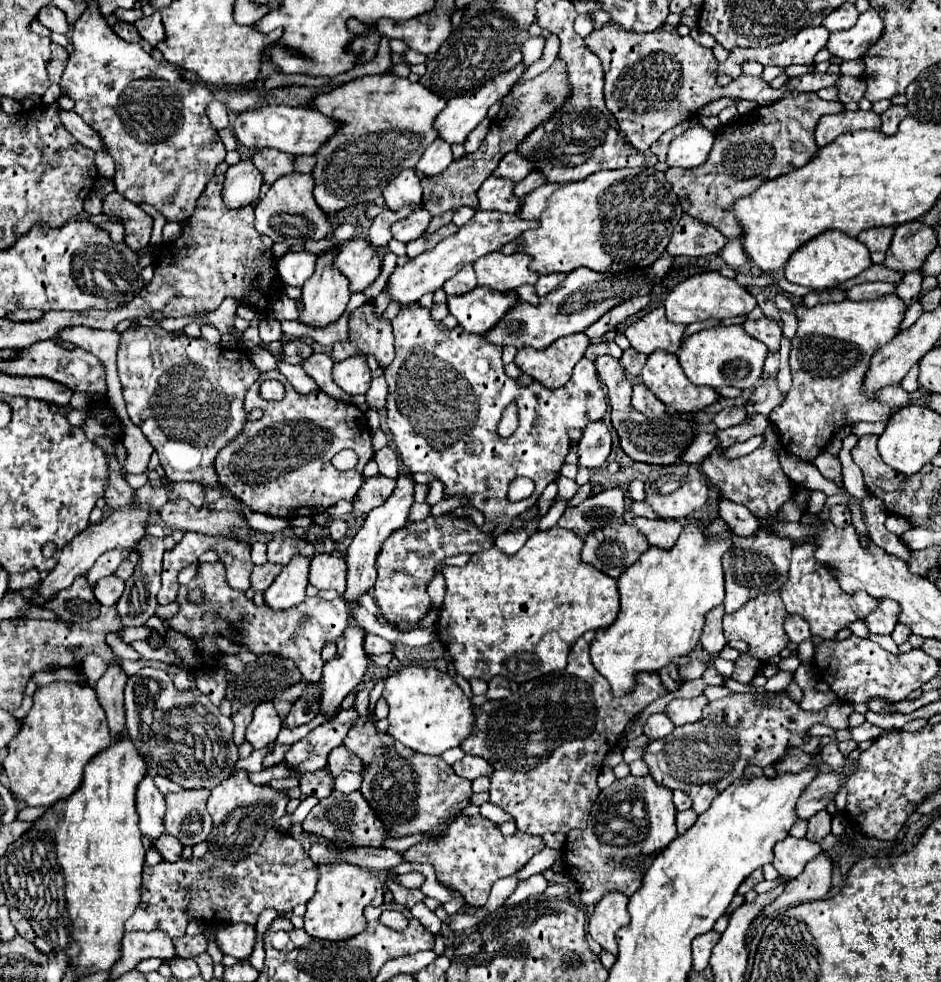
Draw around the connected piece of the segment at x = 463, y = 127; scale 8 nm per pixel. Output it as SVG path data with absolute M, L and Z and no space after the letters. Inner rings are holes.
M518 64L514 70L508 70L508 72L504 72L504 74L498 74L494 80L488 80L488 82L486 82L484 86L480 86L476 92L452 98L452 100L448 102L448 106L446 106L446 108L438 114L438 118L436 118L436 130L438 130L440 138L444 138L448 144L464 144L466 136L480 124L480 120L486 118L488 108L490 108L494 102L502 100L502 98L512 90L512 86L520 80L520 76L526 72L526 68L528 68L526 64Z

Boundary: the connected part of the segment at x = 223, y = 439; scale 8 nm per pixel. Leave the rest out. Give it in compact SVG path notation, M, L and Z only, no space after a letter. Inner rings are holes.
M140 326L121 334L118 348L118 376L122 384L122 396L130 420L144 432L150 444L160 456L168 480L172 482L196 482L204 488L220 490L222 496L232 496L220 482L214 470L216 454L236 438L250 414L244 412L244 394L252 382L260 376L248 356L240 350L224 350L224 344L208 344L206 340L194 340L186 334L174 336L172 332L151 332Z

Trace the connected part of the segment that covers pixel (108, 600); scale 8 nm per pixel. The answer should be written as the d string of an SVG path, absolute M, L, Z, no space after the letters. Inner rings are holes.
M108 576L108 578L100 578L94 584L94 594L96 600L104 606L114 606L116 598L120 598L120 592L124 592L124 582L118 576Z

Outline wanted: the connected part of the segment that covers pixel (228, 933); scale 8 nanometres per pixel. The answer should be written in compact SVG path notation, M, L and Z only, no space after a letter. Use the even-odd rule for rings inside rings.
M224 924L214 932L214 942L222 950L222 954L230 954L234 958L250 956L254 940L256 940L254 926L248 924Z

